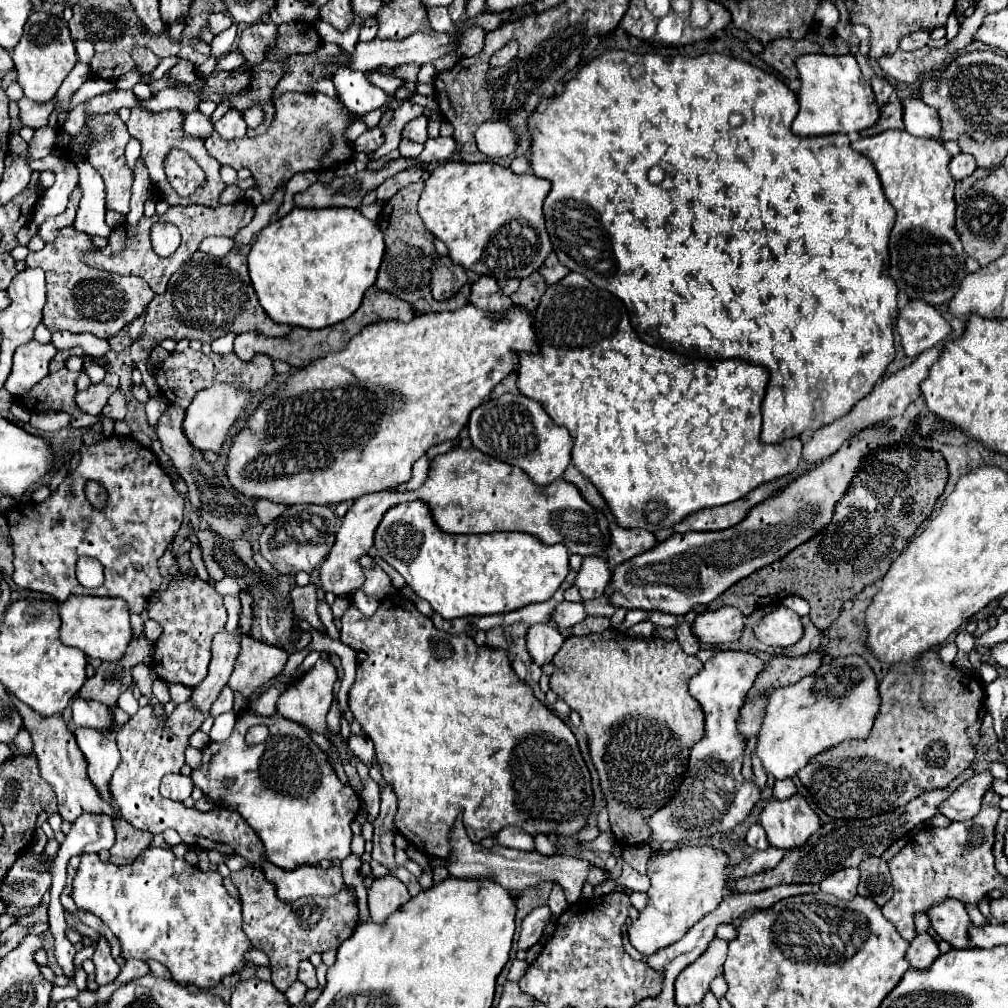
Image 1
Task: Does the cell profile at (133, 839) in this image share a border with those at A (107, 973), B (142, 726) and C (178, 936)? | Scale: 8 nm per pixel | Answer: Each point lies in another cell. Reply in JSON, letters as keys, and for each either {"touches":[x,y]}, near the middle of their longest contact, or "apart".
{"A":"apart","B":{"touches":[136,827]},"C":{"touches":[132,861]}}

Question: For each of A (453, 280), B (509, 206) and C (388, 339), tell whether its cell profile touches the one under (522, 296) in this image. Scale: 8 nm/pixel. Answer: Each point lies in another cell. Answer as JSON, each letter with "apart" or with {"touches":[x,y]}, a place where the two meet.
{"A":"apart","B":{"touches":[529,274]},"C":{"touches":[522,308]}}

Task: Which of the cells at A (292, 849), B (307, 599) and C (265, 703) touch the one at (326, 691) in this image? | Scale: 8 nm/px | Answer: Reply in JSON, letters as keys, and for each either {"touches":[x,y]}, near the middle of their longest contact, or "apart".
{"A":{"touches":[290,720]},"B":"apart","C":{"touches":[277,700]}}

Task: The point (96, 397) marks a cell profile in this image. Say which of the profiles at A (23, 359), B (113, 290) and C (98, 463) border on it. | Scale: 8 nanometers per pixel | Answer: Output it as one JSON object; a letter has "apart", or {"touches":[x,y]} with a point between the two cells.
{"A":"apart","B":"apart","C":"apart"}

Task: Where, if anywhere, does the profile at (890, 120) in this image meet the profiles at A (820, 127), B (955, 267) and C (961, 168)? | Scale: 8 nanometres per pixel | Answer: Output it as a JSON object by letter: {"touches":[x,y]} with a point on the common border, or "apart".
{"A":{"touches":[878,118]},"B":{"touches":[893,128]},"C":"apart"}

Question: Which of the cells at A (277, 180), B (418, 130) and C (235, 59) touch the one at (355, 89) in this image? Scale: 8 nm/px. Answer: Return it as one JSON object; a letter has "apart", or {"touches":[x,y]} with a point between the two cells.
{"A":{"touches":[345,106]},"B":"apart","C":"apart"}

